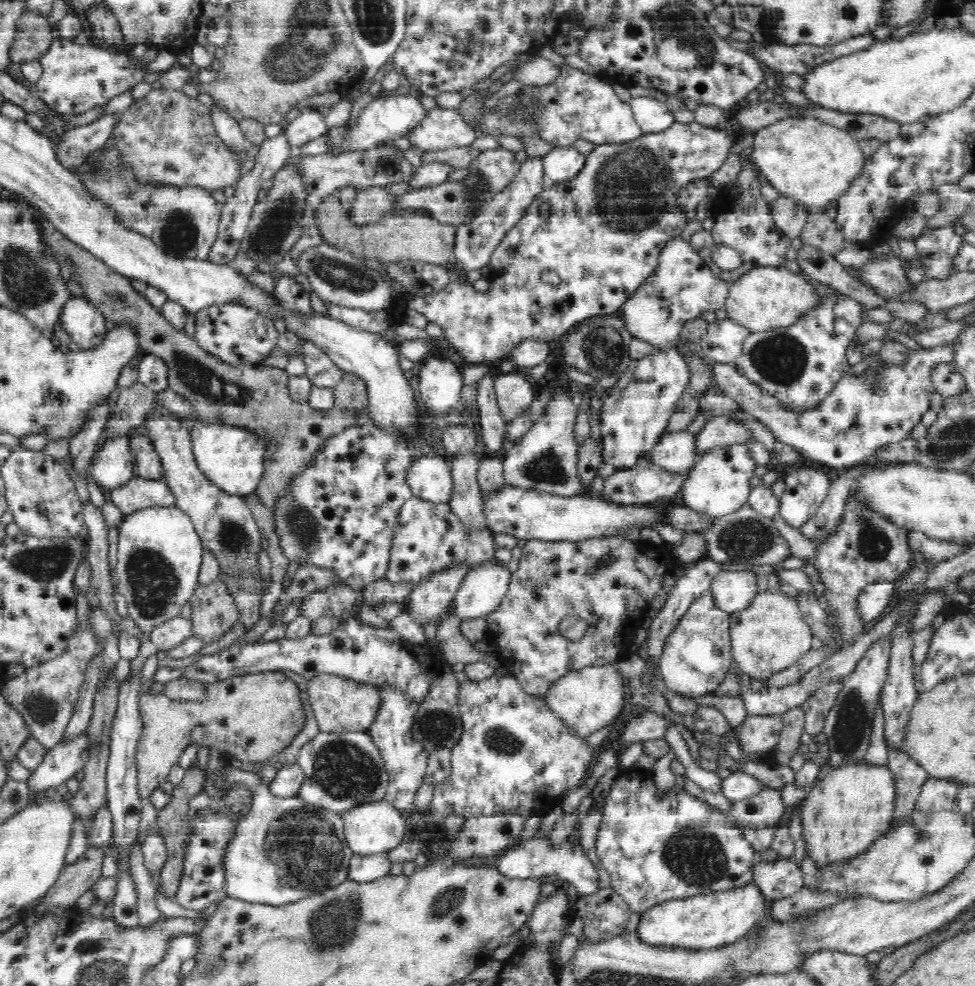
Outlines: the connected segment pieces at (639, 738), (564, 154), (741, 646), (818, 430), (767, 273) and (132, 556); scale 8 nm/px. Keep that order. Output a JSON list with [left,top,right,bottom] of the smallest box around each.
[[621,712,674,746],[541,147,585,185],[730,592,815,680],[711,346,953,468],[724,267,825,334],[116,507,203,632]]

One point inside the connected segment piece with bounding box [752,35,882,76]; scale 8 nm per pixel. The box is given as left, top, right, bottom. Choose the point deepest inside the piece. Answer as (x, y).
(801, 59)

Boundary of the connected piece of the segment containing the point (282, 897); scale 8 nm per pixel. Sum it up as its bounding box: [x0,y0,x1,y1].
[216,764,353,905]

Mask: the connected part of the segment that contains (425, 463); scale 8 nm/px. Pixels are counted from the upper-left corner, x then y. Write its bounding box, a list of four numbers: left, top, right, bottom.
[406,454,453,503]

